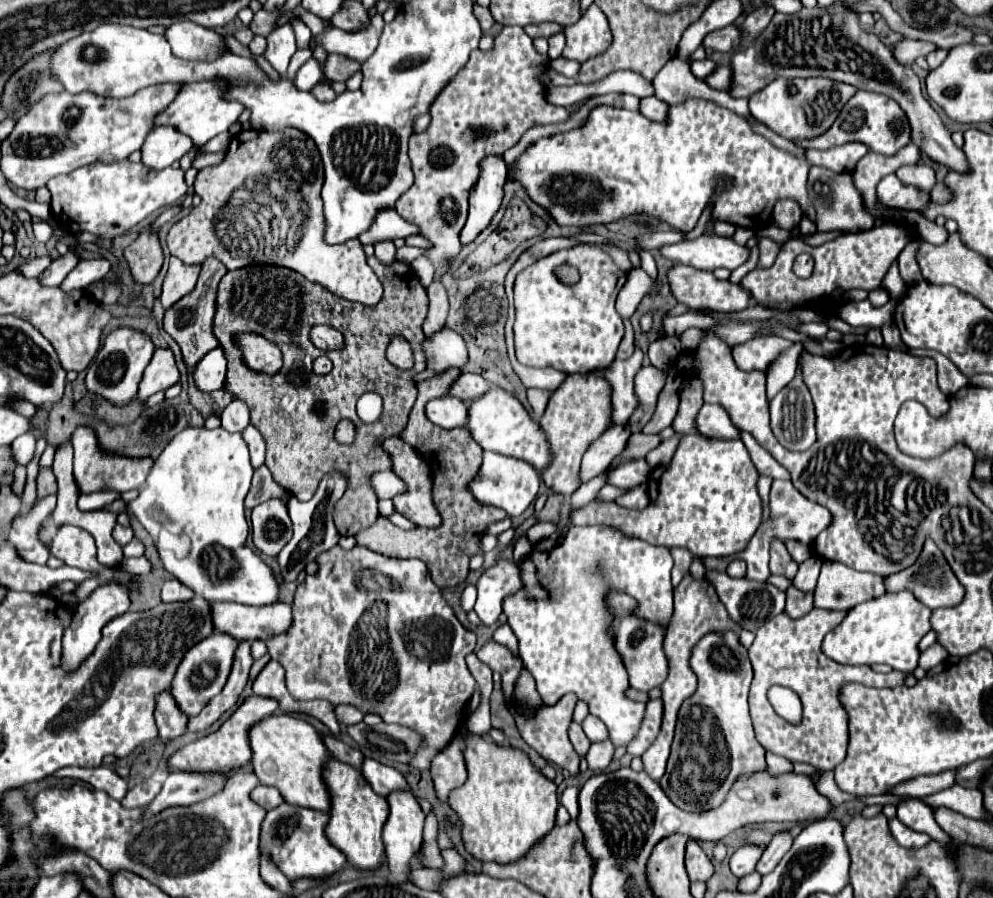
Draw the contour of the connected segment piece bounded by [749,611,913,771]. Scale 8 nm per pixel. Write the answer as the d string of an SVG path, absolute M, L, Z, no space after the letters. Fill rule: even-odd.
M813 611L801 619L791 619L787 613L779 613L763 627L757 629L755 643L749 649L751 665L755 671L755 679L749 693L751 719L755 727L757 741L771 753L781 755L789 761L803 761L819 769L835 769L837 763L845 759L847 743L849 743L849 715L841 703L841 689L845 683L863 683L867 687L895 687L905 685L907 675L913 671L891 671L891 673L875 673L867 665L841 665L833 659L827 659L821 651L821 641L827 631L831 631L837 623L845 619L845 611L815 613ZM779 683L783 687L793 689L803 703L803 719L799 725L791 725L781 719L771 703L767 701L767 689Z

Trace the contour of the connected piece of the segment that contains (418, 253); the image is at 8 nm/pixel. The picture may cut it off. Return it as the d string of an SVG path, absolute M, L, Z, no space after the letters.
M503 27L495 37L493 49L475 49L469 63L441 91L429 109L429 127L409 139L415 183L395 205L403 219L421 229L431 247L401 247L397 249L399 261L411 263L417 257L425 257L435 267L435 281L441 281L449 263L461 251L459 233L467 219L469 193L481 175L481 161L489 155L503 155L531 127L563 123L569 117L565 107L551 105L545 99L547 89L541 75L547 69L547 61L549 57L535 49L533 39L521 27Z

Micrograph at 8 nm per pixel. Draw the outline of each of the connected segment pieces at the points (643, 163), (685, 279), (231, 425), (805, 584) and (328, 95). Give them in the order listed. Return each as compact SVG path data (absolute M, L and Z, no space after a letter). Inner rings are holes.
M689 99L681 105L669 107L669 121L653 123L641 113L615 109L615 107L597 107L593 109L585 127L555 137L539 139L529 151L519 157L513 167L513 177L521 183L531 199L545 207L559 225L577 225L577 223L609 223L631 213L649 213L667 221L679 231L691 231L703 211L703 207L713 199L717 175L729 175L733 179L731 189L723 191L713 205L713 219L721 219L739 227L763 229L771 223L773 203L777 199L799 201L803 211L813 219L813 205L807 199L807 171L811 165L819 165L831 171L851 171L857 161L869 153L861 143L849 143L833 147L827 151L807 149L805 159L797 159L785 151L775 149L769 141L755 135L745 119L735 113L713 105L703 99Z
M675 265L669 271L669 283L677 301L689 305L691 309L711 307L715 311L743 311L751 305L751 293L747 289L743 289L739 283L731 283L729 279L719 281L711 271L699 271L687 265Z
M233 399L221 413L221 425L231 433L241 433L249 425L249 407L243 399Z
M809 557L807 561L803 561L799 565L799 571L793 579L793 585L801 591L811 591L811 585L817 585L819 569L821 569L821 559L819 557Z
M317 83L317 85L311 89L311 93L313 93L319 101L331 101L333 95L335 95L335 91L333 91L329 85L325 85L325 83Z

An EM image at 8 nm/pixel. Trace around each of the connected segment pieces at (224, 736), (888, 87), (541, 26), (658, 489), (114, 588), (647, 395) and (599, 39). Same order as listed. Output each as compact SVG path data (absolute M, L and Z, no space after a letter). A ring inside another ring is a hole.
M251 695L231 717L229 721L225 721L221 725L219 731L197 739L185 747L181 747L171 759L169 759L169 767L171 769L197 769L197 771L221 771L229 769L233 765L243 765L245 761L251 759L251 747L249 747L249 729L253 725L257 725L259 721L267 719L269 715L273 715L279 709L277 701L273 699L265 699L265 697L257 697Z
M835 3L827 9L801 9L797 15L777 13L769 27L745 49L733 55L733 97L749 97L763 89L771 81L785 77L825 77L831 81L849 83L857 89L875 91L895 99L907 113L913 133L913 143L927 153L933 161L947 165L949 169L965 169L965 155L953 145L951 133L941 123L929 101L921 93L919 77L911 67L903 67L893 59L893 53L875 35L867 33L859 25L859 15Z
M547 21L547 23L537 23L537 25L527 25L525 31L535 39L535 37L551 37L553 33L559 31L559 27L561 27L559 23Z
M685 435L679 441L679 447L667 465L667 469L659 477L649 479L649 505L645 509L627 509L617 503L607 501L589 501L585 507L579 507L571 513L573 525L593 525L607 523L625 529L625 533L641 537L651 545L663 547L685 547L697 557L719 557L731 555L749 543L753 533L761 523L761 499L757 495L757 469L745 449L743 441L717 441L717 439L701 439L699 435Z
M103 585L101 589L95 589L73 613L73 619L69 627L63 633L63 651L61 651L61 667L67 673L73 673L97 647L101 641L101 629L115 617L123 615L131 605L129 595L119 585Z
M653 365L639 369L639 373L635 375L635 393L639 397L639 407L633 413L633 419L629 419L629 427L643 427L651 419L657 396L664 387L664 380L666 372Z
M591 5L577 23L565 27L565 37L567 45L563 49L563 57L579 63L605 53L613 39L607 17L597 5Z

